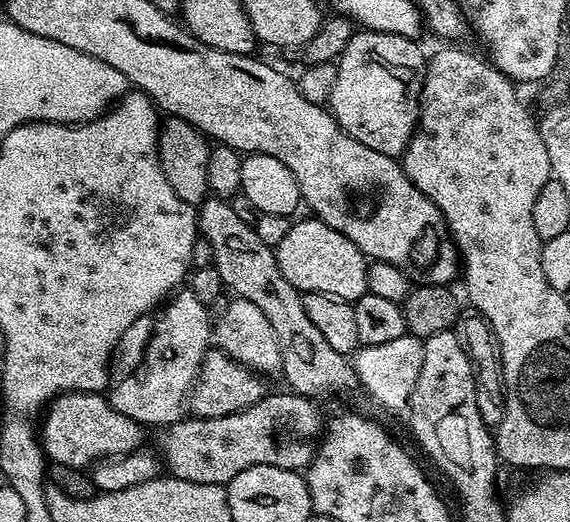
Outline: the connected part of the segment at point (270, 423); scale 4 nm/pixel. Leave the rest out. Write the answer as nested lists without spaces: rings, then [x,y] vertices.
[[[290,391],[282,392],[270,392],[257,403],[233,415],[184,419],[166,426],[162,430],[161,452],[166,472],[193,483],[226,486],[228,481],[241,475],[241,471],[258,465],[306,470],[317,452],[317,442],[325,429],[325,417],[323,421],[315,406],[318,404],[312,398]]]

